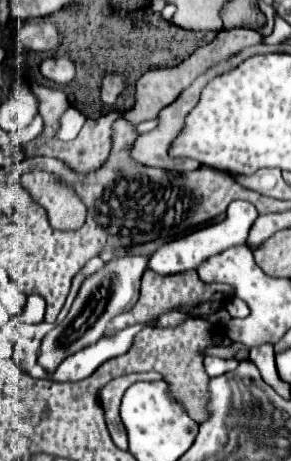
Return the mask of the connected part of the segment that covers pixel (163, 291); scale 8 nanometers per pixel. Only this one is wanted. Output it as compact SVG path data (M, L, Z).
M145 270L143 280L141 280L141 296L139 296L137 304L129 312L115 316L111 320L111 328L123 330L123 326L133 326L139 322L151 322L159 314L169 312L173 308L181 308L181 306L193 306L195 308L203 302L225 302L231 296L233 296L231 286L227 286L227 284L205 284L199 280L196 270L185 270L185 272L173 274L173 276L161 276L161 274L155 274L153 270Z

